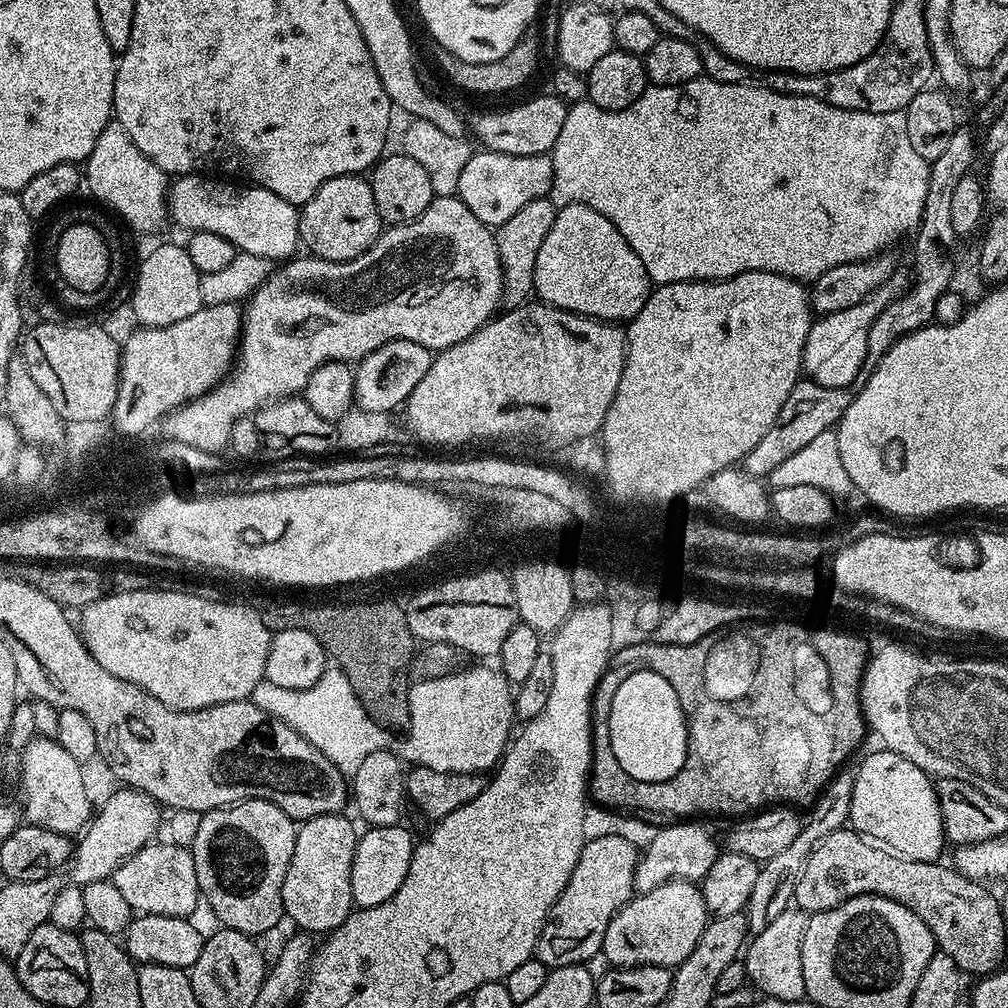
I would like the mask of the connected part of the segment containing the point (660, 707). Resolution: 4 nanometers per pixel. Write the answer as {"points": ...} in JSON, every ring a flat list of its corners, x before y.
{"points":[[645,670,630,674,614,693,609,726,614,756,636,781,668,780,683,766,688,753,688,726,674,687,661,674]]}

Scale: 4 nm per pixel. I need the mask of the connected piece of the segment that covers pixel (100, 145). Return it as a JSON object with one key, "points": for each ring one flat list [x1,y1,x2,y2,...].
{"points":[[110,122,98,134,94,150,86,161,86,188,89,188,101,205,113,208,136,232,156,232,169,219,169,177,126,134,121,124]]}

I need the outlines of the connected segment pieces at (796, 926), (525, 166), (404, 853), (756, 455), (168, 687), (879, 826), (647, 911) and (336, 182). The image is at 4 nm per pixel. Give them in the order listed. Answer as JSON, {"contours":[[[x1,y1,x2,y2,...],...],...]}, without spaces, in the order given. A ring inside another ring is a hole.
{"contours":[[[790,906,762,934,752,936,747,941,742,956,744,975,749,985,760,991,770,1000,803,1000,804,979,802,978,802,938,806,938,809,913,801,908]],[[487,150,473,151,470,162,458,178,458,195,470,214,489,226,499,226,522,210,526,202,545,199,552,190,552,157,511,156]],[[399,823,381,828,369,827,364,830,368,832,359,833,350,870,350,894,357,909,373,908,386,902,386,898,398,894,398,886,406,882,414,839,412,840,411,834,404,827,403,823]],[[801,378,790,390,790,394,786,398,786,402,782,406,782,410,778,410,778,418,774,418,774,426,770,426,770,430,766,430,766,434,762,434,762,442,758,442,758,446,754,446,754,450,750,450,750,454,744,457,742,468,745,473,755,478,768,478,776,467,781,466,793,454,797,454,802,447,809,445,828,429,835,429,840,423,840,419,846,414,846,410,850,406,850,402,855,398,857,389,851,388,824,388,815,380]],[[156,588,134,590,133,593,115,593,100,601,90,602,79,613,78,628,90,654,110,670,114,678,134,682,142,690,154,694,158,702,174,710,193,712,222,702,247,700,254,686,264,679,266,654,273,633,262,622,257,609,244,604,225,601,206,601,194,597,188,591,159,591]],[[879,751,870,753,860,769,855,769,848,815,851,827,898,856,939,861,946,849,946,837,933,777,898,754]],[[667,880,654,890,633,895,628,905,618,912,608,924,603,951,609,965,618,968,637,968,638,966,662,966,675,969,694,950,702,930,710,919,704,893,691,880]],[[363,175,330,178,299,209,300,244,322,260,353,260,380,237,382,221,374,206,374,190]]]}

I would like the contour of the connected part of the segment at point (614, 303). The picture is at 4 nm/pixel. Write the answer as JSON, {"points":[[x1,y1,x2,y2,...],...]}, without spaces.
{"points":[[567,204,557,211,554,226,538,250,538,262,534,262,532,286,543,303,601,322,633,320,654,287,642,258,618,234,614,222,585,204]]}

